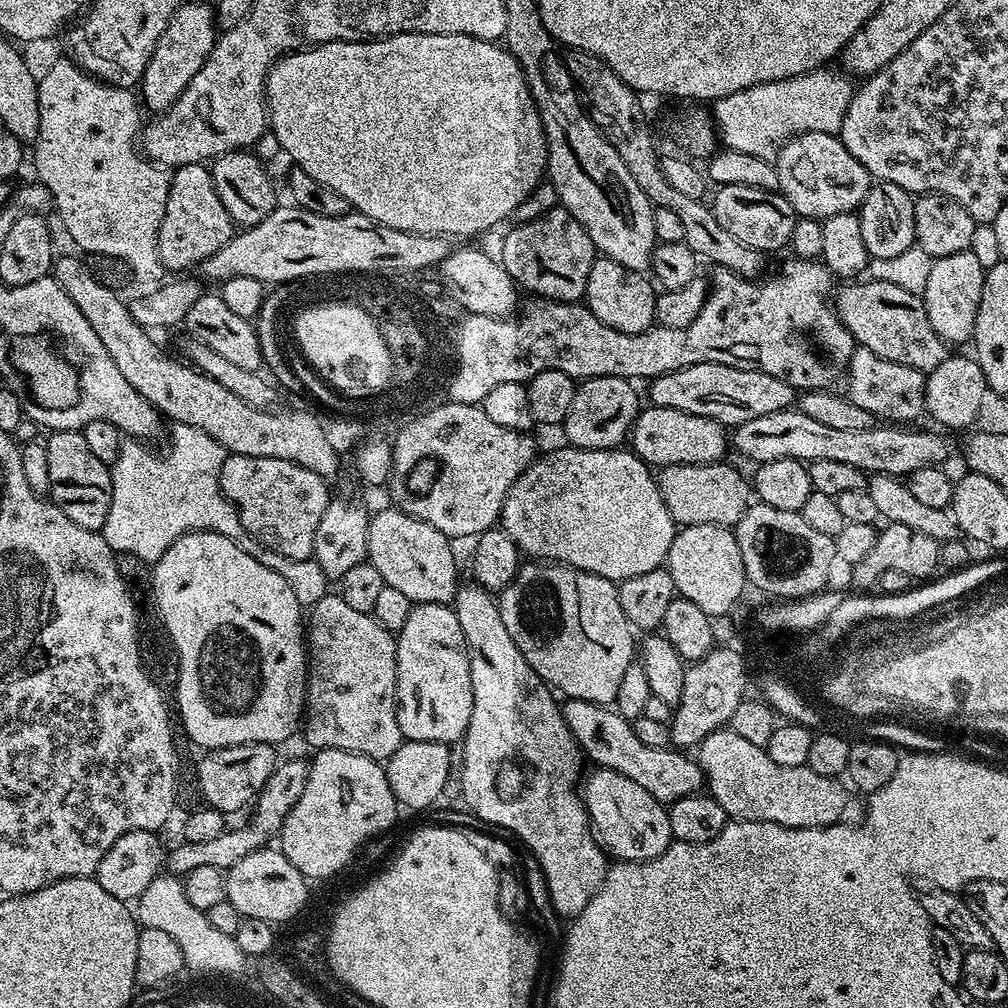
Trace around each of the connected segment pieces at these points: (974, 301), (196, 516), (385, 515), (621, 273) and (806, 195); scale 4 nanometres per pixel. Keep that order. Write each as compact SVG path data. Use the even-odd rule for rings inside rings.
M971 250L933 259L930 279L926 281L922 299L930 318L930 326L934 326L934 334L941 336L945 344L955 346L967 340L969 343L973 339L972 331L978 318L978 302L982 298L985 271L982 262L974 258Z
M173 423L171 428L172 441L168 444L168 453L165 456L151 452L148 449L151 447L145 446L141 441L128 438L120 448L115 464L111 465L112 501L110 514L106 514L102 535L112 551L117 554L122 552L134 554L134 558L142 558L151 566L162 558L162 554L166 554L166 550L179 536L185 536L188 532L197 530L217 532L230 538L242 550L246 550L250 558L258 558L258 562L262 562L262 566L266 566L274 574L282 574L282 578L286 578L286 586L294 590L294 598L298 598L301 609L310 610L315 604L322 602L322 598L329 595L330 581L318 566L316 559L286 558L262 546L262 542L254 539L242 526L235 506L224 497L224 491L220 488L220 471L226 455L222 445L214 438L210 438L206 430L198 430L198 426Z
M387 506L381 512L373 511L368 522L367 563L382 574L385 584L406 594L413 604L447 604L456 598L462 577L456 573L453 541L442 530L434 530L430 522L422 522L401 508Z
M597 258L590 266L584 300L594 318L606 322L606 326L622 330L622 334L642 334L656 324L657 295L653 281L645 273L630 270L613 260Z
M807 132L785 144L775 161L779 193L794 206L797 217L825 221L838 214L855 213L872 189L874 177L846 150L839 135Z

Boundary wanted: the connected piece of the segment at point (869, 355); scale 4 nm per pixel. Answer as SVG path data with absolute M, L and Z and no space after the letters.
M858 346L848 363L846 397L854 406L868 410L870 414L884 422L916 420L919 416L925 415L925 379L925 373L914 370L910 366L902 366L898 362L890 362L886 358L878 358L878 354Z

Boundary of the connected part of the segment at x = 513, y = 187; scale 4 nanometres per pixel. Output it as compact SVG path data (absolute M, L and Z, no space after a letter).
M400 32L397 36L386 36L383 38L373 38L370 40L335 40L334 42L326 42L318 44L315 48L306 48L299 52L289 52L268 71L268 82L266 85L266 103L268 106L268 118L270 121L270 132L276 135L278 143L284 147L284 152L293 161L295 167L301 168L314 178L314 182L321 183L322 186L329 187L336 194L340 194L355 211L362 216L369 216L374 222L378 222L382 226L390 226L394 230L402 230L403 232L413 232L414 234L422 234L423 236L442 236L445 238L453 238L452 236L480 236L483 232L491 230L495 224L500 224L505 219L511 217L515 208L527 199L529 195L545 179L546 169L548 167L548 147L546 146L546 138L542 130L542 122L540 115L536 109L534 98L528 89L526 78L522 74L522 70L518 66L518 62L510 53L507 47L501 46L499 43L491 40L483 40L482 38L474 38L466 34L426 34L425 32Z

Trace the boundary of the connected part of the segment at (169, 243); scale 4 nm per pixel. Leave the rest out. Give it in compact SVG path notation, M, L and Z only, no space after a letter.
M187 164L171 173L170 194L166 198L166 214L162 218L162 226L158 230L158 258L169 273L184 274L187 268L195 269L210 254L222 250L226 242L234 235L234 225L230 214L226 214L226 206L222 206L222 198L218 198L218 190L214 190L211 171L204 164Z

